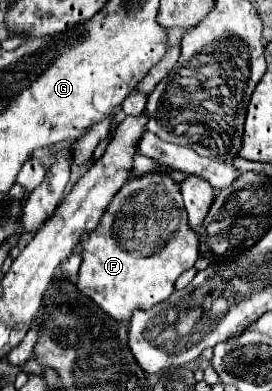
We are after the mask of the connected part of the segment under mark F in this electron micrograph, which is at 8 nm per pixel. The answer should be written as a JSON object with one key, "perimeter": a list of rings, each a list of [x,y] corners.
{"perimeter":[[[147,175],[147,179],[131,179],[131,183],[125,183],[119,193],[113,197],[113,201],[109,203],[109,207],[105,209],[99,225],[95,227],[95,231],[87,233],[83,239],[81,239],[81,257],[83,257],[83,263],[79,267],[79,275],[77,275],[77,289],[87,295],[103,313],[107,313],[109,317],[113,317],[117,323],[125,323],[129,325],[131,321],[131,315],[135,309],[149,309],[161,301],[165,301],[173,291],[175,291],[175,281],[177,277],[191,269],[195,265],[195,261],[199,259],[199,239],[197,239],[197,233],[191,231],[191,227],[187,227],[187,211],[183,207],[183,199],[181,199],[181,193],[179,193],[179,187],[175,187],[175,183],[171,183],[171,179],[163,179],[163,175]]]}

